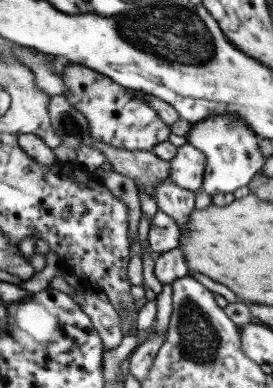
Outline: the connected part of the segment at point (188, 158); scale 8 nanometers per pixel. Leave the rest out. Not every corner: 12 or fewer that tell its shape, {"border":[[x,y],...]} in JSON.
{"border":[[188,142],[170,160],[176,186],[202,186],[207,156]]}

